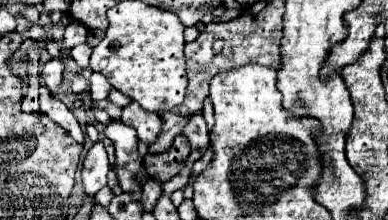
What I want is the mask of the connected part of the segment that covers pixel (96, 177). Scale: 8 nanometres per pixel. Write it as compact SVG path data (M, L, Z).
M95 142L93 148L85 156L83 170L81 170L83 186L89 196L95 196L103 186L107 186L107 172L109 170L111 170L111 164L107 158L107 152L101 142Z

